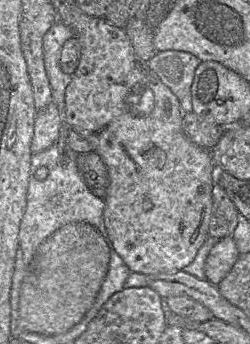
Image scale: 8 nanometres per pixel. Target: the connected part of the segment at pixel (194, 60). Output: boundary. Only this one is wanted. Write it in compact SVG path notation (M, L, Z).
M176 50L156 52L146 62L149 69L178 98L184 115L192 111L191 85L200 62L196 56Z

